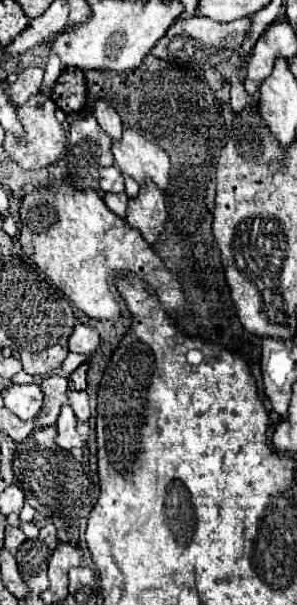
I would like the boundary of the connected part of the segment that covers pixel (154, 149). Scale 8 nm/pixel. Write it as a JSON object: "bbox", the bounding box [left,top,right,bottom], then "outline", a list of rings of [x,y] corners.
{"bbox":[112,127,170,191],"outline":[[[124,127],[122,139],[112,143],[112,153],[116,167],[124,175],[130,175],[140,187],[146,185],[146,179],[152,179],[162,191],[166,191],[170,183],[170,157],[162,147]]]}

